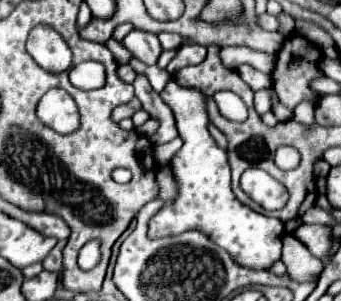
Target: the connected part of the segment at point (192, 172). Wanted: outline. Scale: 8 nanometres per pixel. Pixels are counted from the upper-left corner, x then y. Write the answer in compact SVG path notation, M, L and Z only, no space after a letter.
M171 79L161 91L161 99L175 115L179 137L183 137L183 147L169 163L177 183L177 195L149 219L147 235L151 239L161 239L185 233L185 229L199 229L213 243L223 247L237 265L253 271L269 271L273 263L281 259L283 221L255 213L235 199L231 191L227 153L217 147L215 139L207 131L207 97L199 89L181 87Z

